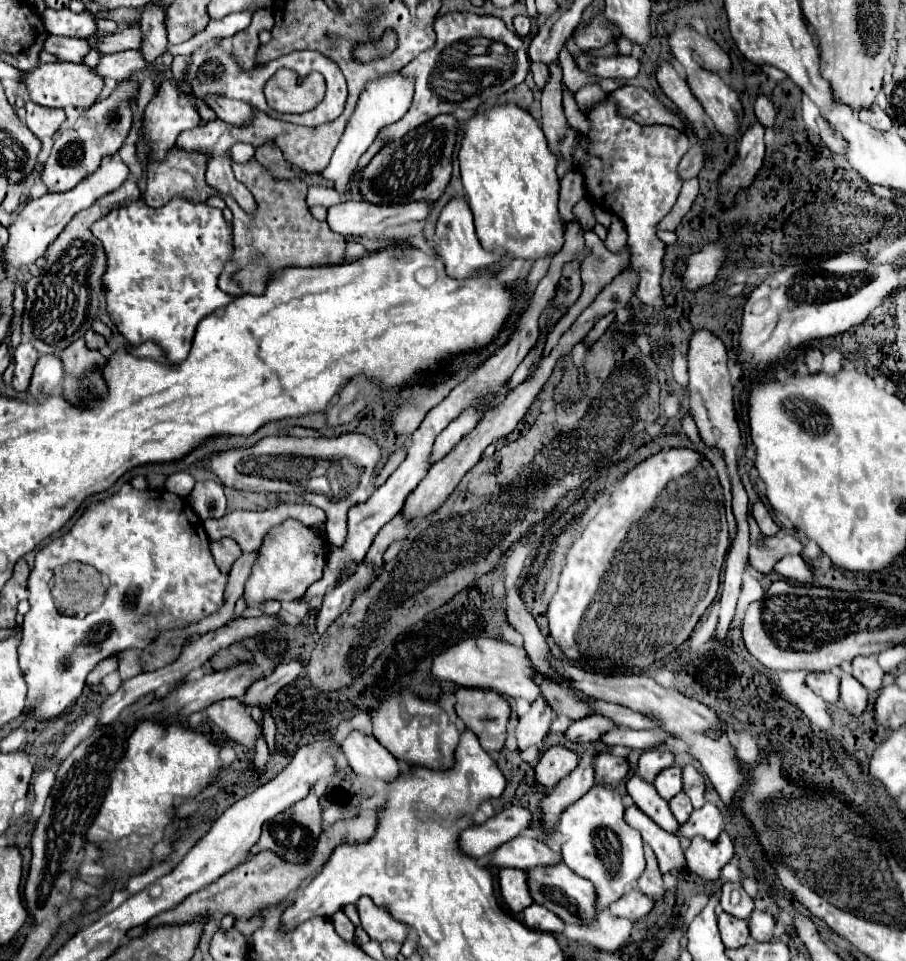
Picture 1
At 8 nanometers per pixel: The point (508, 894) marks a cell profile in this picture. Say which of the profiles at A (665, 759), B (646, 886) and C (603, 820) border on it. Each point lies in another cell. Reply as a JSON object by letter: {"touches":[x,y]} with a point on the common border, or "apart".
{"A":"apart","B":"apart","C":"apart"}

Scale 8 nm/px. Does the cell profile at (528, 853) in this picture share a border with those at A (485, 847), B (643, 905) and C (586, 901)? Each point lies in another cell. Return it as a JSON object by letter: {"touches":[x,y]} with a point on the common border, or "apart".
{"A":{"touches":[504,843]},"B":"apart","C":{"touches":[543,865]}}

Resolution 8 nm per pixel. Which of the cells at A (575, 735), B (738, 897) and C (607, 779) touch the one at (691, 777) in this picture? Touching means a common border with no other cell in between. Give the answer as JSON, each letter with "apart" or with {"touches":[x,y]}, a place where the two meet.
{"A":"apart","B":"apart","C":"apart"}

